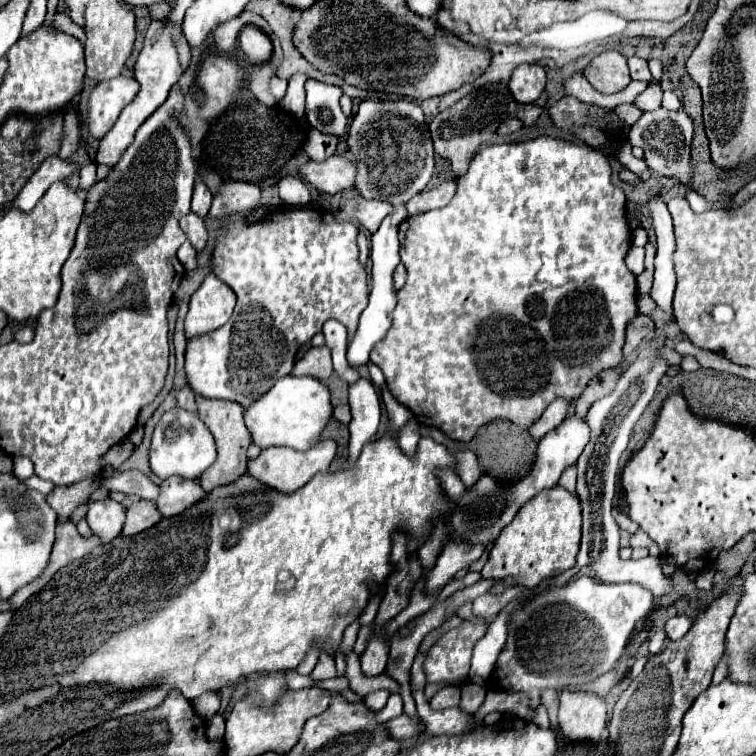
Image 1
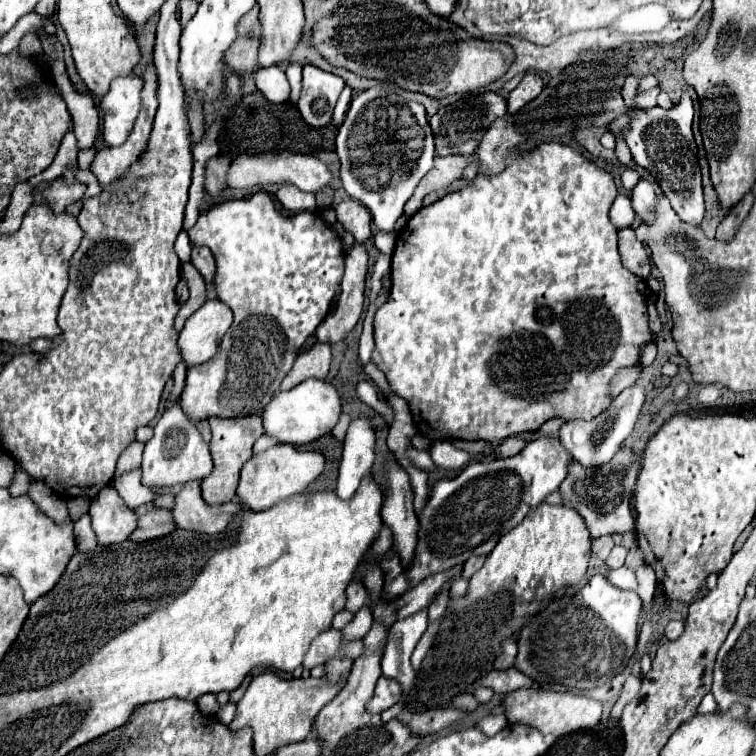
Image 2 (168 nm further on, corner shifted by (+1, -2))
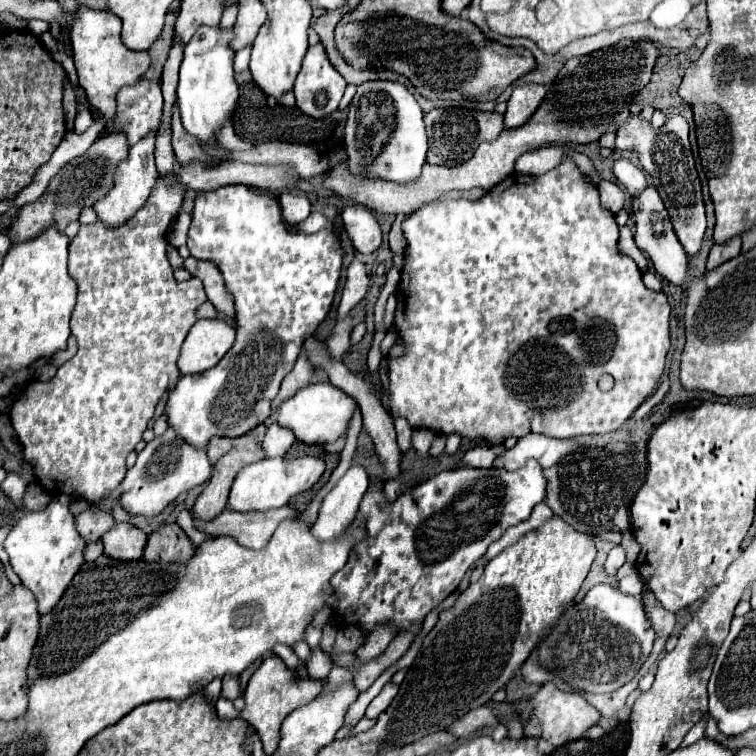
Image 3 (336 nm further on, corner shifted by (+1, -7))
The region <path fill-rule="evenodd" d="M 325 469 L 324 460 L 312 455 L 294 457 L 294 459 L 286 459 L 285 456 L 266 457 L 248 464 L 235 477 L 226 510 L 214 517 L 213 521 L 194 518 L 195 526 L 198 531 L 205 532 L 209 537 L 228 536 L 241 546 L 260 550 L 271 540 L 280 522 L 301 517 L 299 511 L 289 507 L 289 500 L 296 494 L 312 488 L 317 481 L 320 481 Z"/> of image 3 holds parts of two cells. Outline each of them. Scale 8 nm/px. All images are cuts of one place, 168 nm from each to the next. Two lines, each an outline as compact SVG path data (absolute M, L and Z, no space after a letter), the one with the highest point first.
M305 455L286 459L286 457L266 457L246 465L237 473L228 497L227 509L236 512L267 512L288 505L296 494L306 492L320 481L326 464L321 458Z
M289 505L267 510L267 512L241 513L226 508L219 516L214 517L213 521L194 518L194 523L198 531L205 532L209 537L228 536L235 539L241 546L260 550L271 540L280 522L300 517L301 513L293 510Z

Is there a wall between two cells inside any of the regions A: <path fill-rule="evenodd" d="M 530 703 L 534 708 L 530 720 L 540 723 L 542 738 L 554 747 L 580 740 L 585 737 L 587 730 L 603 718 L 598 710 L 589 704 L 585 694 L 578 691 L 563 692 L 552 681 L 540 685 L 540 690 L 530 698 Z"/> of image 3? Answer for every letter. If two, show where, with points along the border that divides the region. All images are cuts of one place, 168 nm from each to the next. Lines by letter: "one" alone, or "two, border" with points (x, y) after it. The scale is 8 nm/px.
A: one

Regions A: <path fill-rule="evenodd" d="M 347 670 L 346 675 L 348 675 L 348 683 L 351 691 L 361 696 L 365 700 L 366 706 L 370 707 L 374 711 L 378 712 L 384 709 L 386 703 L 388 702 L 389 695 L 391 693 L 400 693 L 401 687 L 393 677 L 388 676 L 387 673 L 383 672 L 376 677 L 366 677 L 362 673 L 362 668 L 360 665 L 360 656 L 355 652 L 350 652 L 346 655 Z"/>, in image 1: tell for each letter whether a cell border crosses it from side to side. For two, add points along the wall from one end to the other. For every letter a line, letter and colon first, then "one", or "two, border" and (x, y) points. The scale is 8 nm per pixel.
A: two, border (390, 693), (385, 688), (381, 688), (370, 692), (364, 699)

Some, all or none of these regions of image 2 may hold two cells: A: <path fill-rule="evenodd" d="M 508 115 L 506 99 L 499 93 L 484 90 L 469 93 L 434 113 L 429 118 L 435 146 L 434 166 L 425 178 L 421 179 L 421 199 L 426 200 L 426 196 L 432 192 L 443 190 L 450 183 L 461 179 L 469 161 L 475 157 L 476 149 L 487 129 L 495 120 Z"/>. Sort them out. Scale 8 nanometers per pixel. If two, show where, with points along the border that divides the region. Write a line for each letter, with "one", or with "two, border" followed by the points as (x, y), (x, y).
A: two, border (435, 155), (460, 154), (470, 159)

